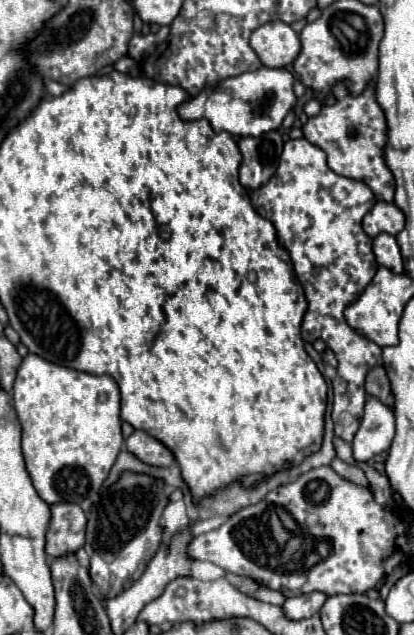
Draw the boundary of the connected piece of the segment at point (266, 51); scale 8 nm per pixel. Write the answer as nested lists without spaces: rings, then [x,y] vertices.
[[[270,21],[266,25],[260,25],[252,33],[250,47],[254,49],[262,65],[282,69],[298,57],[300,39],[284,21]]]

